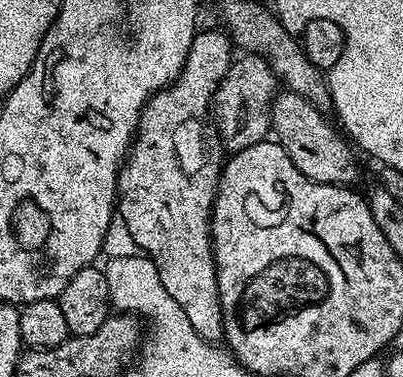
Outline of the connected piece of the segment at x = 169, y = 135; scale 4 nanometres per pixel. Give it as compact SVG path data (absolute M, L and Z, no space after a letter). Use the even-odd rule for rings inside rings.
M201 31L192 39L184 71L165 91L150 97L141 112L140 127L136 129L118 177L118 214L125 220L131 237L138 242L143 255L150 257L154 266L158 266L162 286L166 286L170 298L186 310L186 322L190 322L190 326L194 326L196 333L204 340L213 342L219 341L224 334L216 263L212 253L212 204L216 201L216 187L220 185L222 148L214 142L213 129L204 119L209 119L212 96L220 89L233 59L234 45L227 33L222 32L219 36L216 32Z

